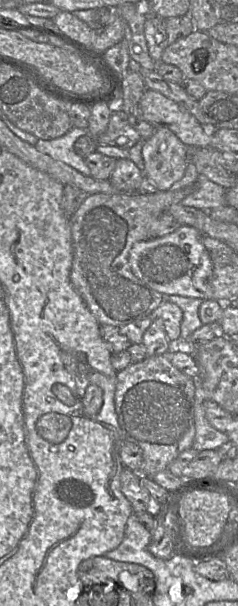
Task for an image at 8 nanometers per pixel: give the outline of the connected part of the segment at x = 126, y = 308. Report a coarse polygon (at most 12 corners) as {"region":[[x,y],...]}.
{"region":[[194,186],[86,196],[70,217],[70,280],[101,325],[165,296],[129,252]]}

